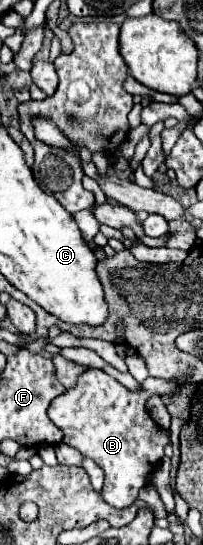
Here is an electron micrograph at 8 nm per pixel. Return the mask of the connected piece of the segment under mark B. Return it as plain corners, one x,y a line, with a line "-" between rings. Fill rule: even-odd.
87,369
77,385
65,395
57,397
49,407
49,419
63,431
63,443
75,447
85,457
91,457
105,473
103,499
115,509
125,509
137,501
139,489
163,459
165,445
169,445
169,429
161,429
147,413
145,403
151,395
181,391
185,381
169,383
147,377
147,387
129,391
113,377
99,369

